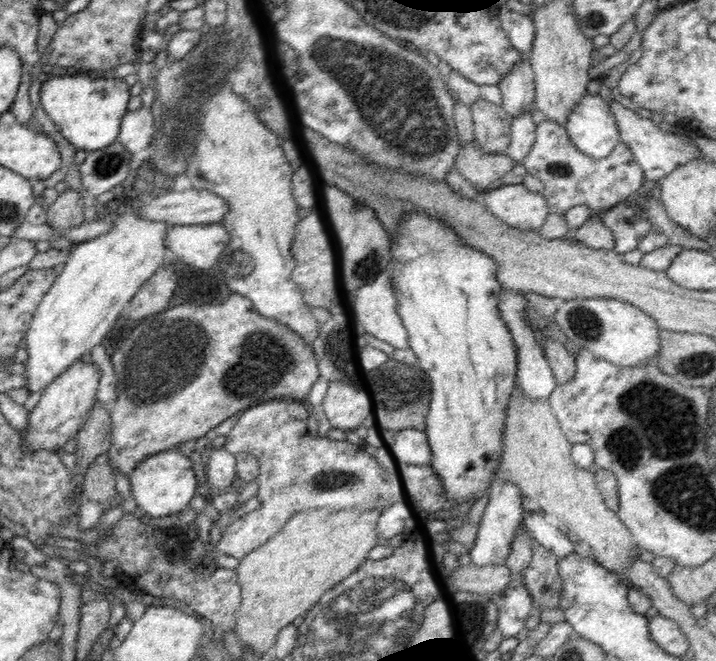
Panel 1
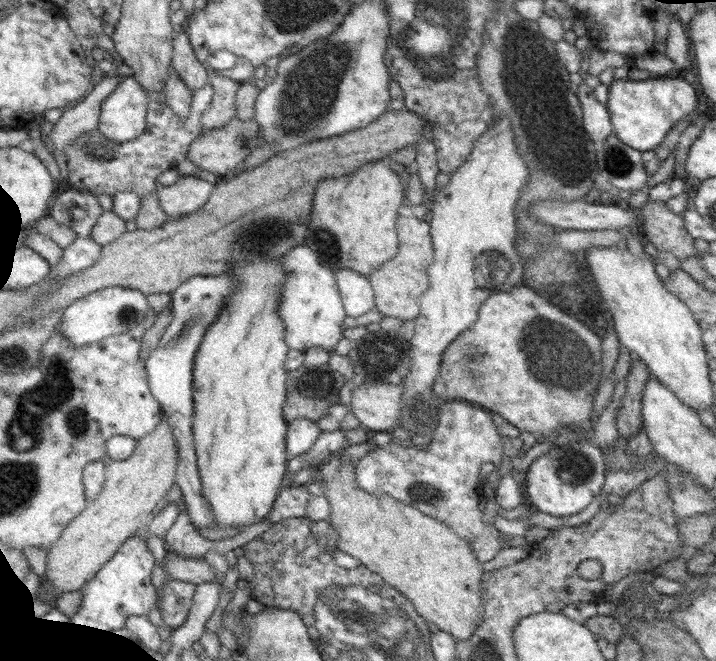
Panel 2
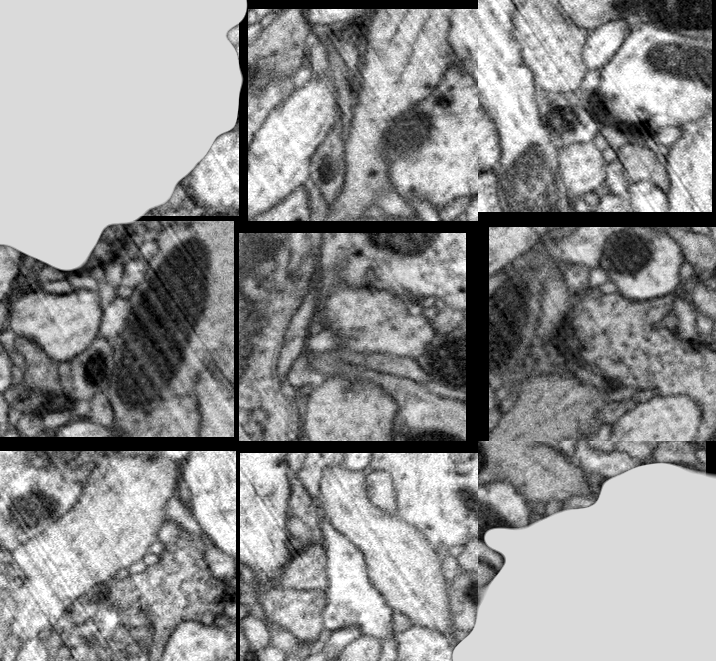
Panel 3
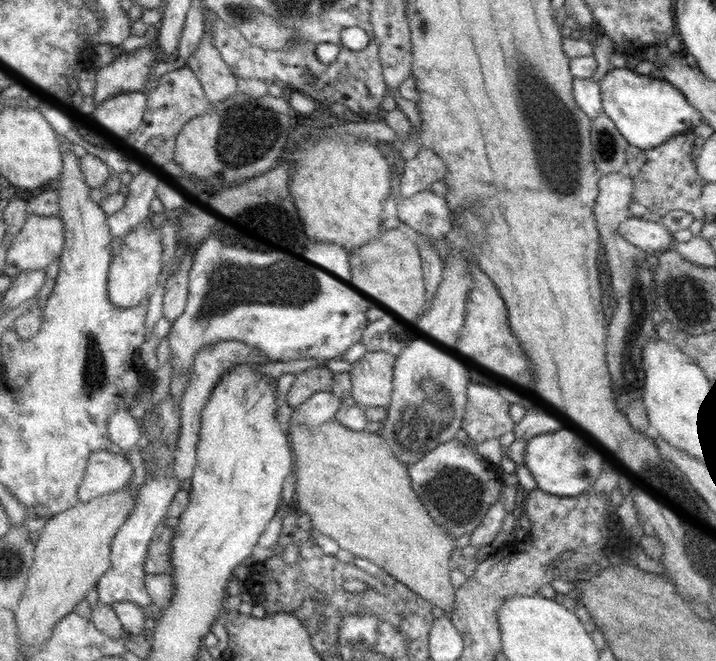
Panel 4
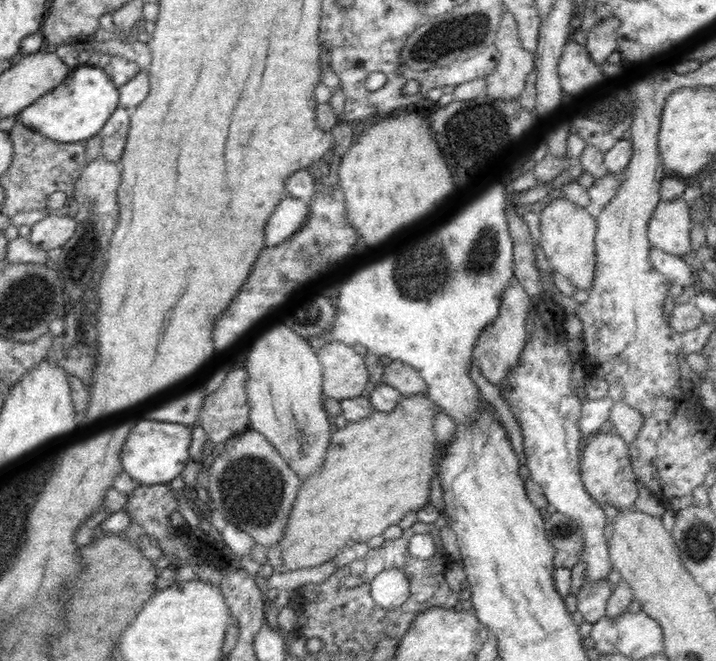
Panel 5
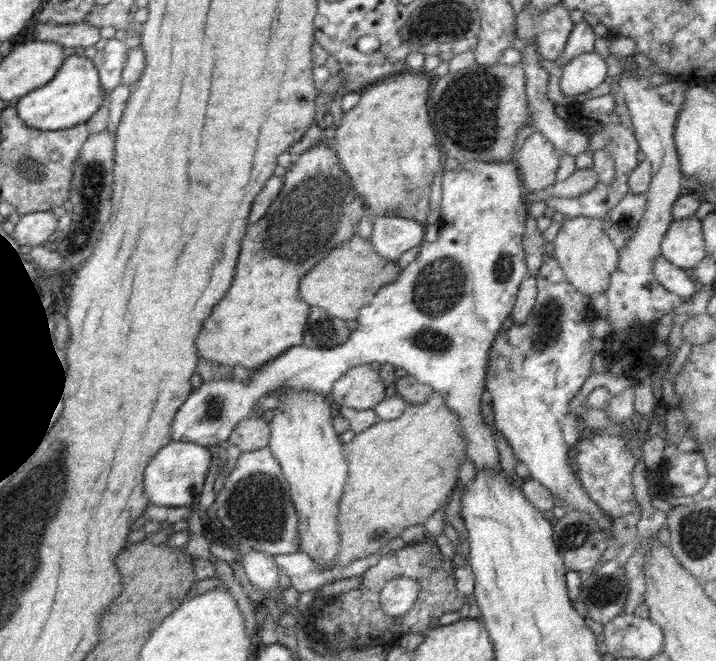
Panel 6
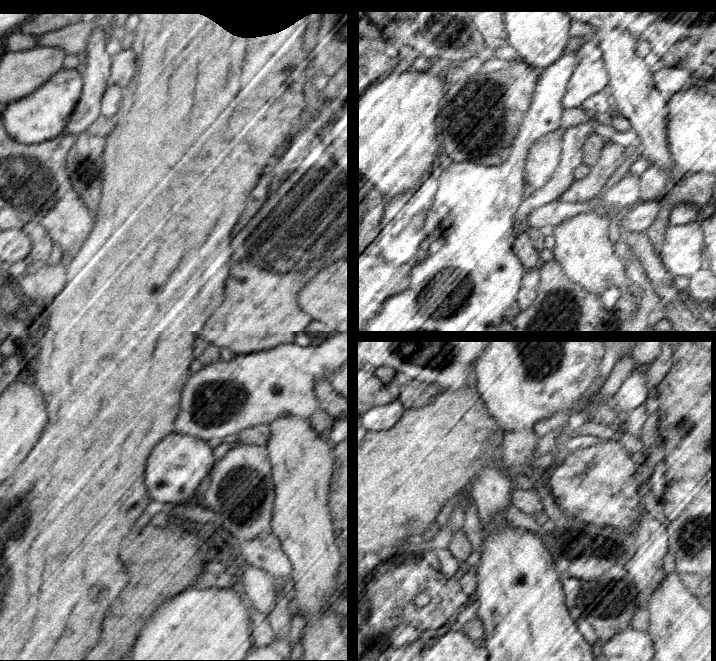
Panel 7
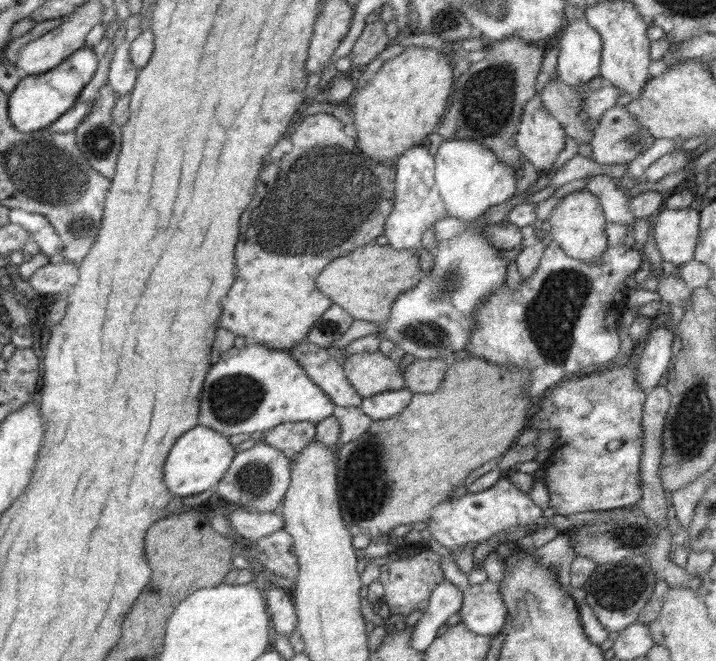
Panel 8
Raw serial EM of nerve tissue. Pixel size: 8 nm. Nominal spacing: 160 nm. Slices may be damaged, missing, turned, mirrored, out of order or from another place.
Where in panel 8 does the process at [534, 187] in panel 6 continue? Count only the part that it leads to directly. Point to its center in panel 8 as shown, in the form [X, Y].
[540, 137]

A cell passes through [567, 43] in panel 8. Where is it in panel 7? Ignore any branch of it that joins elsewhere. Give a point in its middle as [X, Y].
[589, 76]

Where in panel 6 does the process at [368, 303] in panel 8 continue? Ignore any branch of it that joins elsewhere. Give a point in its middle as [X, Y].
[345, 281]

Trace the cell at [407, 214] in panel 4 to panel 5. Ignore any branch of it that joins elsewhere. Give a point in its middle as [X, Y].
[287, 215]

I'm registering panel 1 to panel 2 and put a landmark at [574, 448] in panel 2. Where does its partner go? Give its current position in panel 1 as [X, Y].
[152, 444]

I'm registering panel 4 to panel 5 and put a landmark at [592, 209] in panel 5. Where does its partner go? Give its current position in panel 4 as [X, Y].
[118, 218]

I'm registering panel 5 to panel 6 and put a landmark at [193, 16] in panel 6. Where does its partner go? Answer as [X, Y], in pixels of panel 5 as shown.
[199, 27]

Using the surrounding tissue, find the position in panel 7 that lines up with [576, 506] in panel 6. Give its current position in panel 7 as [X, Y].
[571, 517]

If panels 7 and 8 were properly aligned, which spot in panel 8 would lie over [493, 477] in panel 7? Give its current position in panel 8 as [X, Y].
[498, 466]

